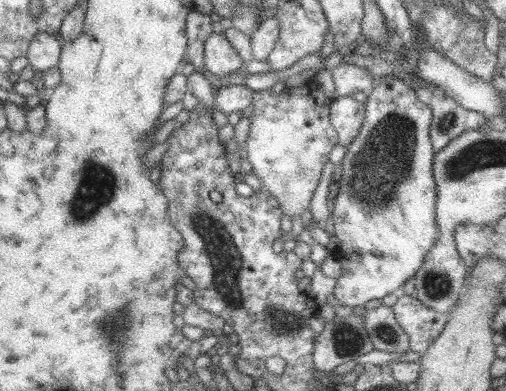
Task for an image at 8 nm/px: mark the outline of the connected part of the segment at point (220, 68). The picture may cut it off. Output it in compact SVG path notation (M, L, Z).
M213 32L205 39L203 68L206 72L211 72L218 78L225 77L239 70L241 66L243 61L239 53L223 33Z

